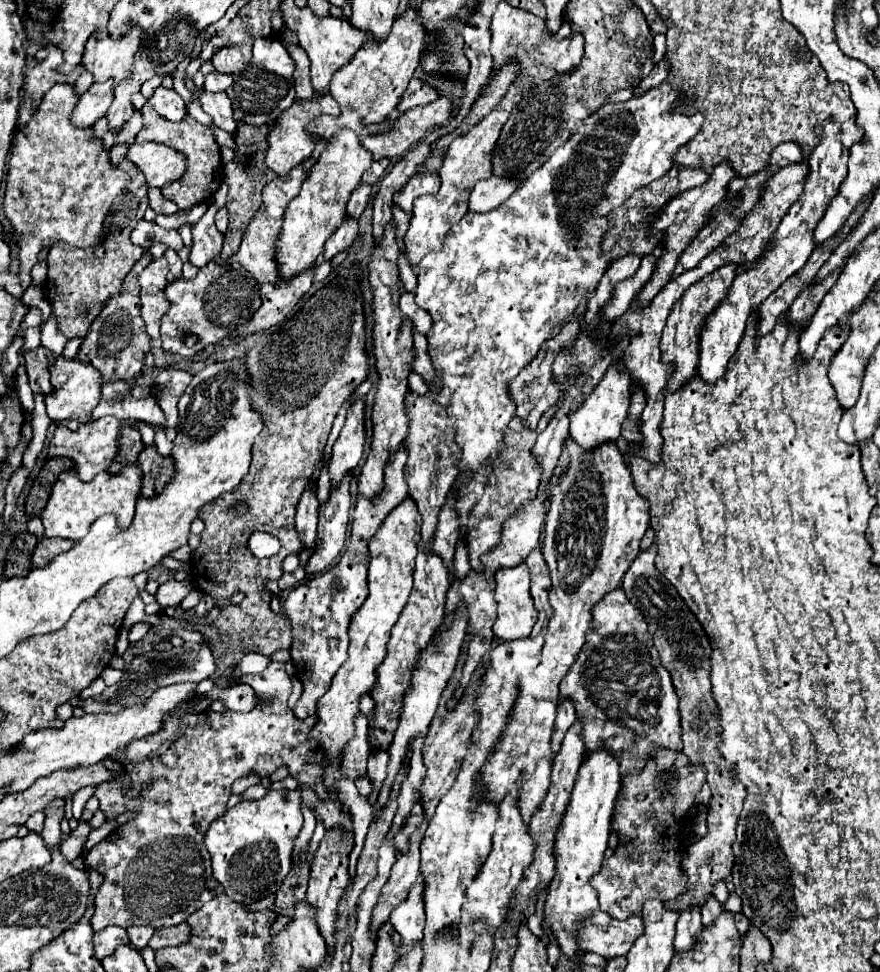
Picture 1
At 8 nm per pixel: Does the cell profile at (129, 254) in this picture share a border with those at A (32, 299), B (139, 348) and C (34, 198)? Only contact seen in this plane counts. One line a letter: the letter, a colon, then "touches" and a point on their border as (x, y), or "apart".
A: touches (48, 299)
B: touches (113, 296)
C: touches (102, 225)

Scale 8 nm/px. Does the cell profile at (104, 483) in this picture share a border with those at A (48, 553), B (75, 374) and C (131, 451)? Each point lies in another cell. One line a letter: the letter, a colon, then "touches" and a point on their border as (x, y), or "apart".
A: touches (59, 537)
B: apart
C: touches (121, 469)

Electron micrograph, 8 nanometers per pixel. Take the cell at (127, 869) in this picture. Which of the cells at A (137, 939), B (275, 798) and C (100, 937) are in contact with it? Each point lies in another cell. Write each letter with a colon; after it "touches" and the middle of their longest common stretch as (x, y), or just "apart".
A: touches (142, 924)
B: touches (209, 853)
C: touches (109, 925)

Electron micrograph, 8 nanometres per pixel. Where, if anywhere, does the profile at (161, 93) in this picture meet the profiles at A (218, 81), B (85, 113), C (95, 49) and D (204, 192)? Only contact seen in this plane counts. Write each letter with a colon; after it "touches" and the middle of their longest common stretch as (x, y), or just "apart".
A: apart
B: apart
C: apart
D: touches (165, 117)

